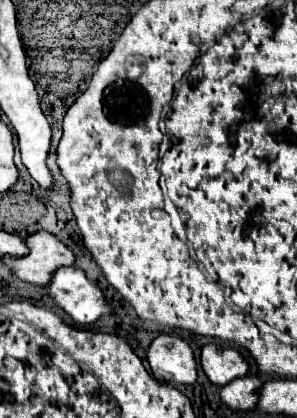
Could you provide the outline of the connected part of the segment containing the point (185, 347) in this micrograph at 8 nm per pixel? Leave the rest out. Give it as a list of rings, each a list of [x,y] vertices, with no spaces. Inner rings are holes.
[[[158,335],[150,343],[148,361],[154,377],[164,377],[168,385],[190,385],[198,377],[190,345],[176,335]]]

